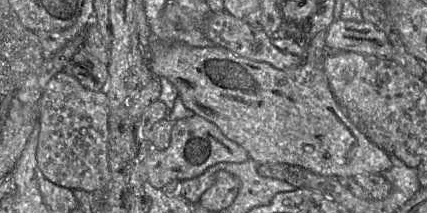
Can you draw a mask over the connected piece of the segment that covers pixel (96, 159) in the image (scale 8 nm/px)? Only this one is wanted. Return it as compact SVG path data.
M63 71L43 89L39 102L37 165L52 183L85 192L105 190L111 181L108 164L108 110L104 91L88 90Z

